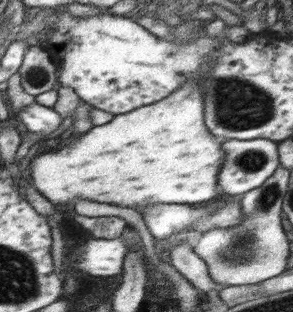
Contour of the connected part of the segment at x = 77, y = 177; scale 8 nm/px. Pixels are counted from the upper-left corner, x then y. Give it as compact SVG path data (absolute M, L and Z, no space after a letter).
M206 63L206 67L204 69L200 69L198 73L194 73L189 79L184 81L183 85L176 89L174 93L168 95L168 97L158 100L156 103L151 103L147 106L138 107L137 110L132 110L131 112L126 112L125 114L120 114L115 116L110 122L100 125L100 126L93 126L88 133L84 133L84 135L72 135L63 143L60 143L58 147L54 148L54 151L48 151L48 153L38 153L36 157L32 158L32 163L30 163L30 183L34 185L35 188L48 199L52 204L56 205L56 203L74 203L78 197L88 197L88 199L92 199L92 201L102 201L102 203L114 203L114 205L124 205L124 207L128 207L128 205L142 206L142 204L158 204L158 203L179 203L179 204L193 204L193 203L204 203L210 202L214 200L216 195L220 193L218 189L218 173L220 173L220 169L222 169L222 163L224 163L224 150L222 150L222 143L220 141L216 141L216 137L214 137L210 132L209 129L206 127L204 123L204 91L202 91L202 86L204 86L204 78L206 78L206 68L208 68L208 63Z

